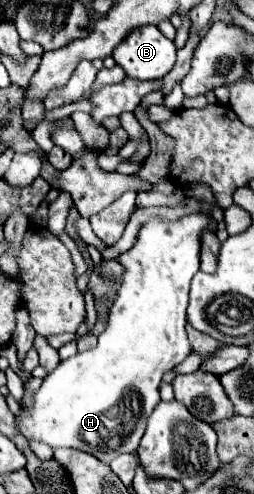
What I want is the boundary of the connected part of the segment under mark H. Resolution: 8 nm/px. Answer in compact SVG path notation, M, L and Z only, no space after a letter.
M198 213L186 215L174 223L152 219L140 229L136 245L120 255L120 263L124 265L126 273L118 289L118 297L110 309L108 327L98 337L96 349L60 361L60 365L46 375L40 389L34 393L32 405L22 407L22 411L16 415L18 431L28 441L42 441L52 449L80 449L94 455L102 463L110 463L120 453L136 451L144 435L146 421L160 401L158 385L162 381L162 375L174 365L182 363L192 351L184 329L188 291L190 281L200 267L200 237L208 229L208 225L210 217Z

